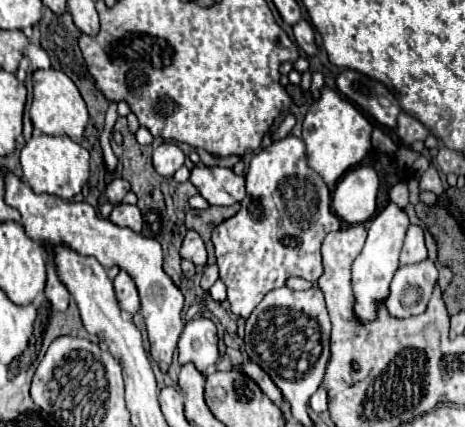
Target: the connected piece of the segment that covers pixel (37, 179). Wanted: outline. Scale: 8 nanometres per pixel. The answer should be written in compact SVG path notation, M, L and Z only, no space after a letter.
M36 132L20 152L20 164L24 172L22 178L30 184L30 188L34 192L54 194L64 200L70 200L72 196L76 196L82 190L82 186L88 182L88 176L90 176L88 160L90 160L90 152L78 142L74 142L72 138L48 136L40 132Z

